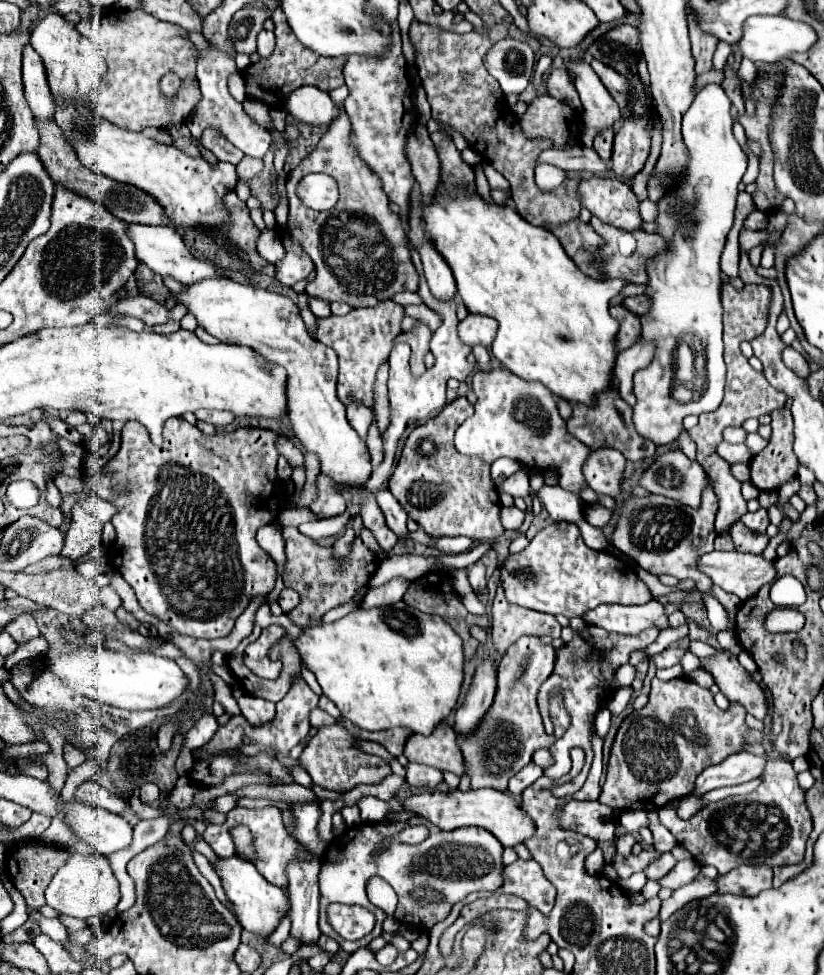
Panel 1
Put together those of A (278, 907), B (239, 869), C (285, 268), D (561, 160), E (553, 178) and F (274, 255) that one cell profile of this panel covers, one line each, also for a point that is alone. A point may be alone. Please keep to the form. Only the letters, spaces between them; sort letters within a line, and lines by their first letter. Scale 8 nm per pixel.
A B
C
D
E
F

